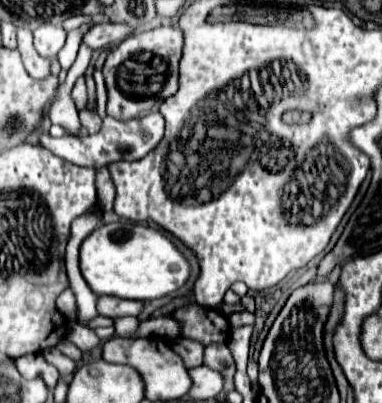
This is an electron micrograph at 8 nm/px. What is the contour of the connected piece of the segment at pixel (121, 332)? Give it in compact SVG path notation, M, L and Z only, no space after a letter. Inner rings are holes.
M115 317L115 331L119 337L125 337L127 333L133 331L133 327L139 325L139 319L137 317Z

